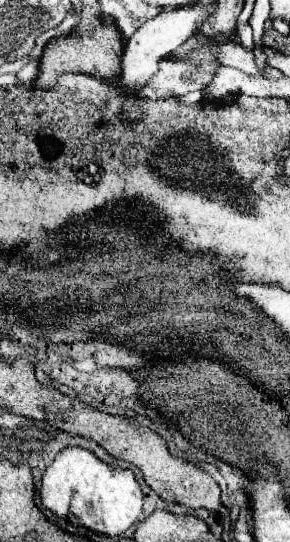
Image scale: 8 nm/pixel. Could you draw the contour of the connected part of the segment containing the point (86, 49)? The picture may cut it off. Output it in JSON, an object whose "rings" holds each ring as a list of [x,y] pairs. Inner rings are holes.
{"rings":[[[102,22],[92,36],[70,34],[54,38],[40,58],[40,74],[34,80],[34,88],[48,90],[54,86],[54,80],[64,72],[80,72],[88,76],[96,76],[102,82],[116,84],[116,76],[120,74],[120,54],[122,54],[122,34],[116,24]]]}

